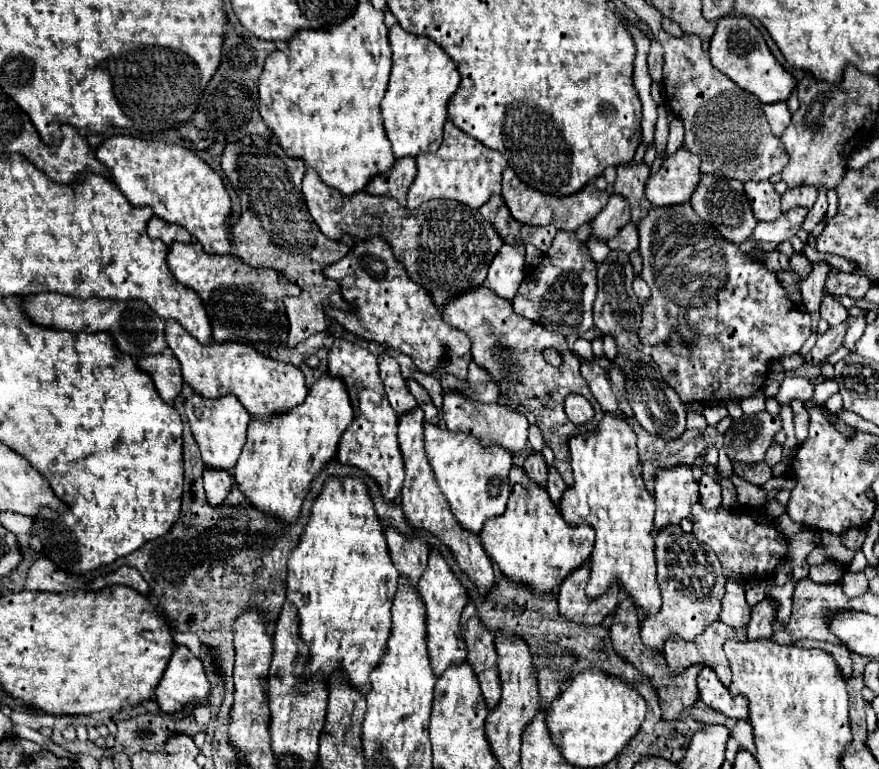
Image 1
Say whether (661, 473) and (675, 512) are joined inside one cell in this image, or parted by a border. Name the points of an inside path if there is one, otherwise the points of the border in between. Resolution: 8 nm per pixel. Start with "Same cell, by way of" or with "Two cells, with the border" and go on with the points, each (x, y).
Same cell, by way of (681, 501)

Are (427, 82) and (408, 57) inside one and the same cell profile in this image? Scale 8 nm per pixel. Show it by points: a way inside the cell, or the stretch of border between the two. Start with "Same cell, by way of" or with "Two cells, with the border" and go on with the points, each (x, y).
Same cell, by way of (418, 70)

